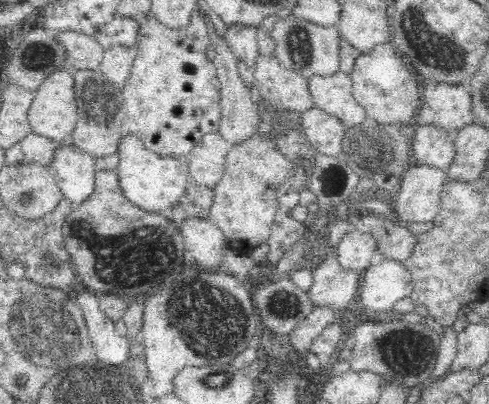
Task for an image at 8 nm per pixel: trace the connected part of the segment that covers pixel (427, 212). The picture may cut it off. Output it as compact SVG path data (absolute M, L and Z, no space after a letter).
M410 164L408 168L408 175L402 179L400 188L392 203L394 211L398 211L398 214L402 219L408 219L408 221L432 221L438 213L438 193L440 193L440 187L446 183L446 173L438 167L432 167L432 165L414 165Z

